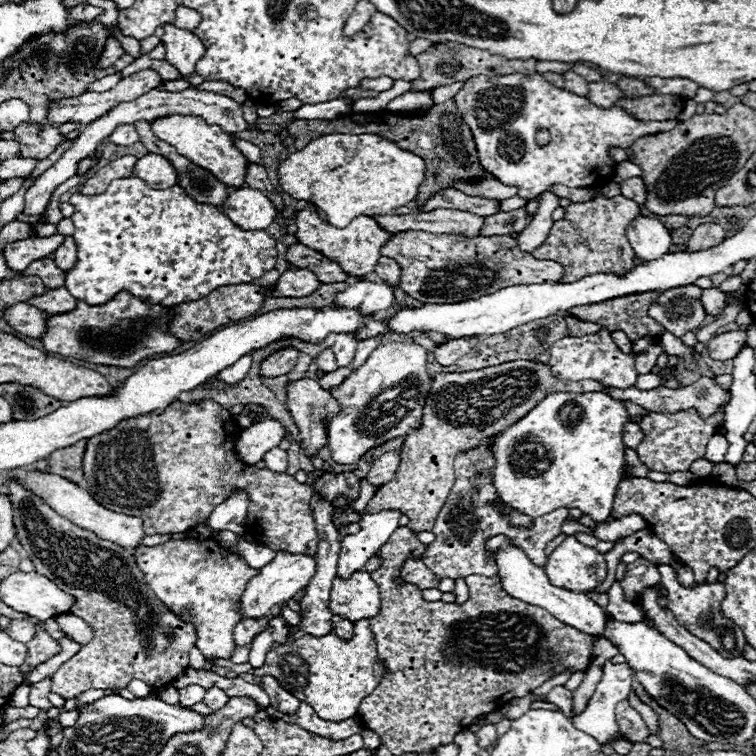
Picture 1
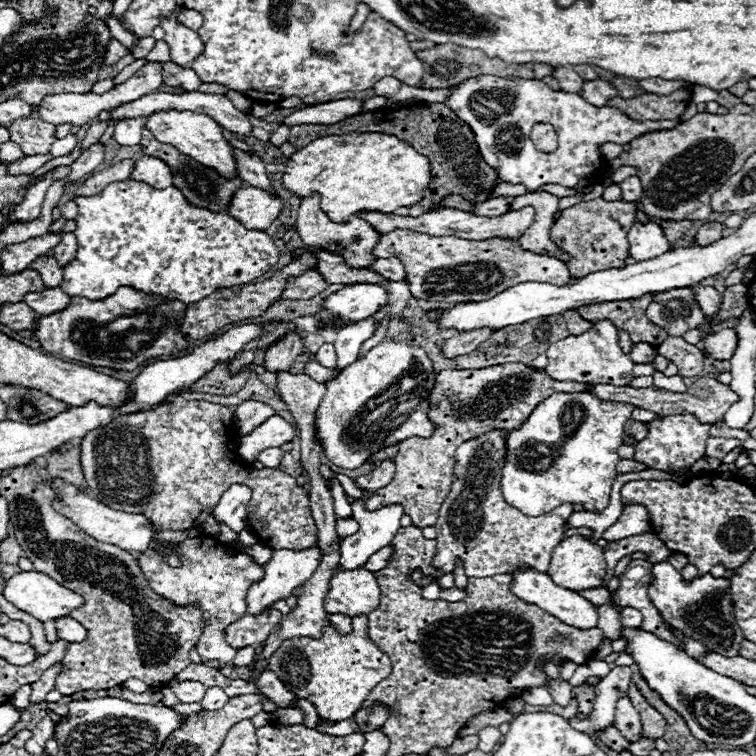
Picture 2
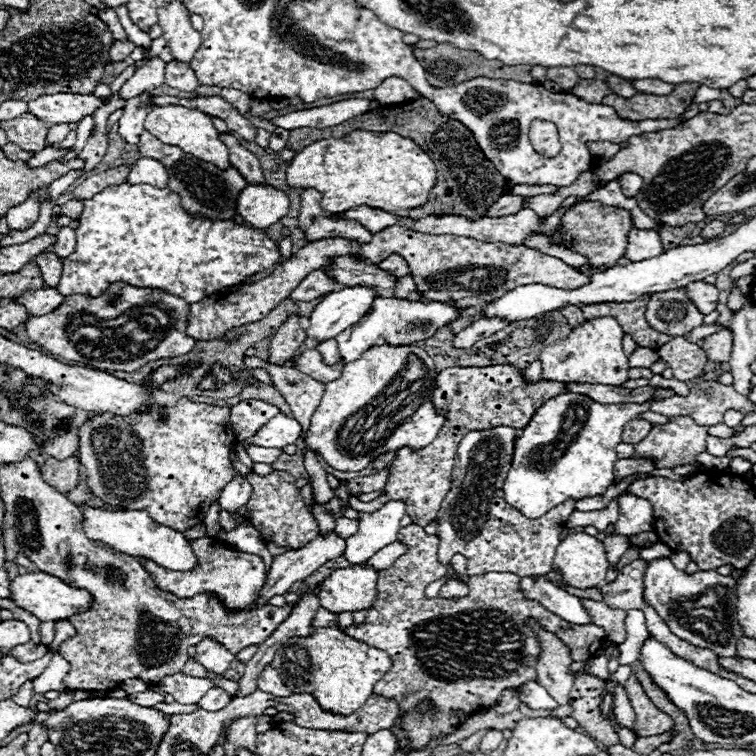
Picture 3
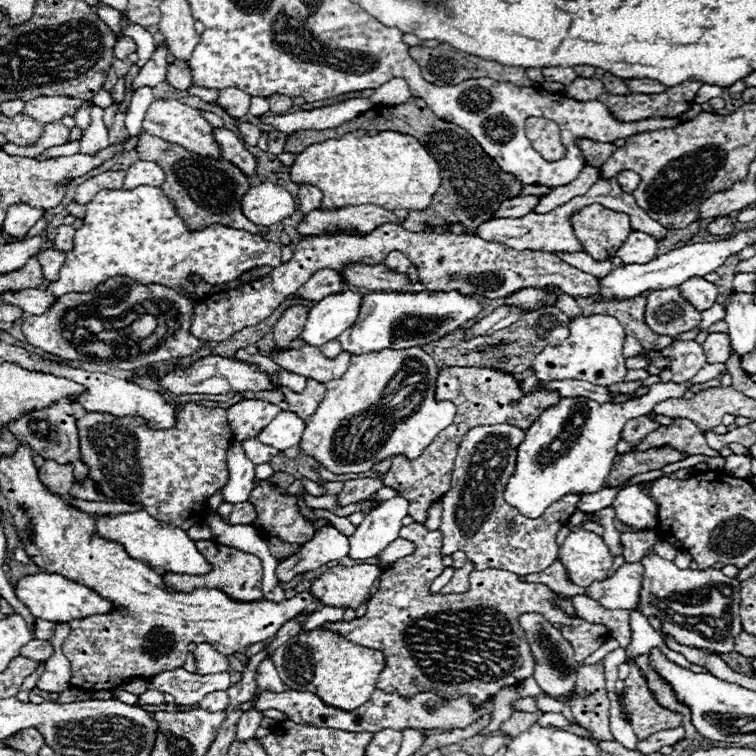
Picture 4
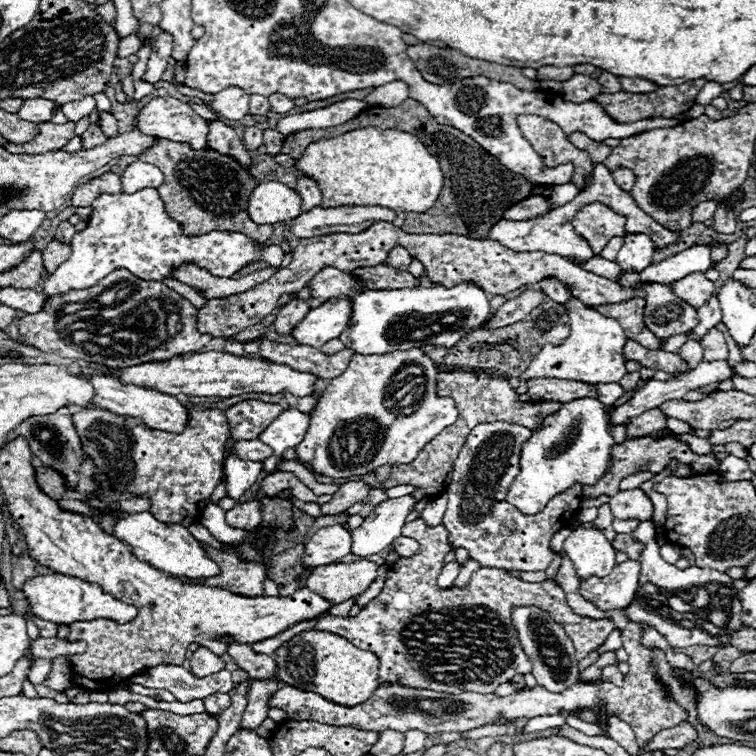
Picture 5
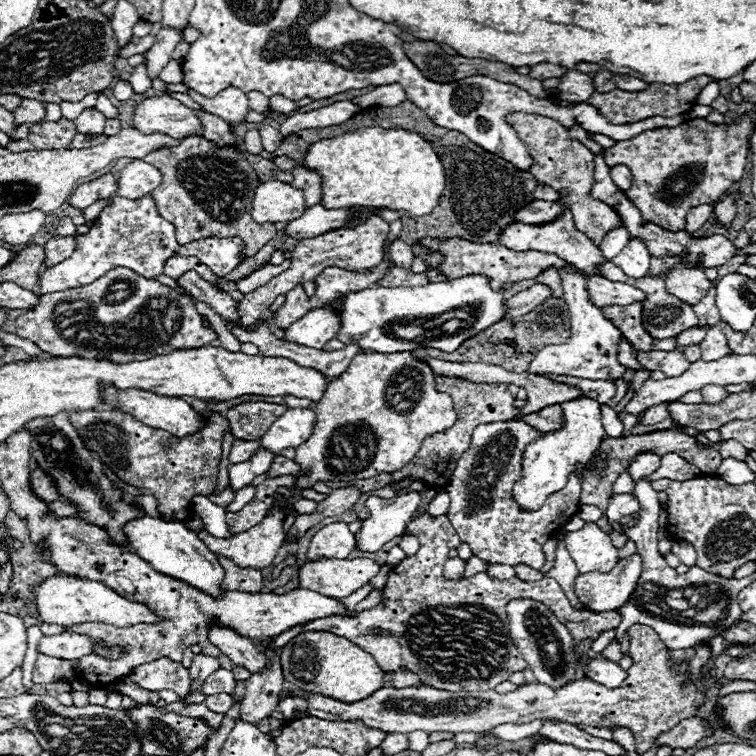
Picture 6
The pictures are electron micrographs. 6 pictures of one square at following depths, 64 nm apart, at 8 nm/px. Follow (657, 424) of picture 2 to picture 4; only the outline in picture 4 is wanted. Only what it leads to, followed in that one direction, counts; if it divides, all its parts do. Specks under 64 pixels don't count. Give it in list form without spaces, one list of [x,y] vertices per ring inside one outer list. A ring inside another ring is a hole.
[[[674,420],[670,426],[660,426],[656,432],[648,434],[636,448],[660,448],[660,444],[672,444],[672,448],[680,448],[680,452],[694,454],[708,454],[718,456],[704,438],[704,430],[696,428],[692,420]]]

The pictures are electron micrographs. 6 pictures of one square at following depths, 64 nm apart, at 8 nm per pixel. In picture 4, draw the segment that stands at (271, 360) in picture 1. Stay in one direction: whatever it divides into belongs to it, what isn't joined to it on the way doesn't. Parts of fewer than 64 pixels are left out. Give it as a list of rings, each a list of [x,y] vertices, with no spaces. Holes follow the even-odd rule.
[[[292,306],[284,312],[284,316],[276,322],[276,326],[272,330],[276,348],[280,348],[280,350],[290,348],[290,342],[300,338],[300,332],[306,324],[306,314],[308,314],[308,310],[304,306]]]

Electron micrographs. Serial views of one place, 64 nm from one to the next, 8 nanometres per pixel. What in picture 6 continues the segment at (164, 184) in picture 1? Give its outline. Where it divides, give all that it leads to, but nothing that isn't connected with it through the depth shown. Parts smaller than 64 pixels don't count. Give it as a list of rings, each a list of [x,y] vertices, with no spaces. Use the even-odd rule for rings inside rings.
[[[134,160],[118,174],[118,196],[134,200],[158,188],[160,182],[162,174],[158,168],[146,164],[144,160]]]

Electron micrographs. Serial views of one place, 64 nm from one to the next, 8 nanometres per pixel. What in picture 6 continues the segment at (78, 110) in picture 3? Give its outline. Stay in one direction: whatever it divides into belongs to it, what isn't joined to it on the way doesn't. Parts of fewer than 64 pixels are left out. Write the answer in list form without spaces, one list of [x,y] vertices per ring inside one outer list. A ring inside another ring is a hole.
[[[24,98],[24,104],[20,104],[20,108],[16,108],[14,118],[16,118],[16,124],[36,124],[36,122],[44,120],[46,118],[44,102]]]

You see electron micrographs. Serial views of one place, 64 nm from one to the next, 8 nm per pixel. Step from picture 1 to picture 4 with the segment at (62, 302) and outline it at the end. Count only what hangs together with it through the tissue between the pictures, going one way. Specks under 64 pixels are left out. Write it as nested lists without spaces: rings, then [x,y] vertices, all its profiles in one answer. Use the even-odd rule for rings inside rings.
[[[20,290],[20,292],[6,292],[2,294],[2,300],[8,304],[16,304],[26,314],[40,316],[44,314],[58,298],[52,296],[48,290]]]

